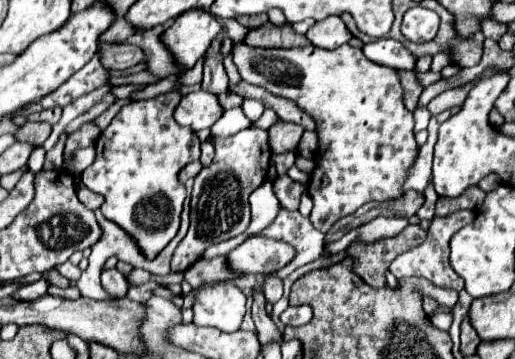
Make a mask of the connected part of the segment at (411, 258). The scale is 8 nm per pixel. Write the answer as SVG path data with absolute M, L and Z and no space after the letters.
M458 209L458 211L454 211L454 213L446 215L446 217L434 217L432 223L430 223L430 227L428 227L426 239L424 239L418 247L414 247L414 249L410 249L410 251L398 255L398 257L392 261L390 271L394 273L394 277L396 277L396 279L402 279L402 277L426 277L428 281L432 281L432 283L438 285L438 287L462 291L464 281L454 273L454 269L450 267L450 261L448 261L448 257L450 257L450 245L448 245L448 243L450 243L452 235L454 235L460 227L472 223L474 219L476 219L476 213L470 211L470 209Z

